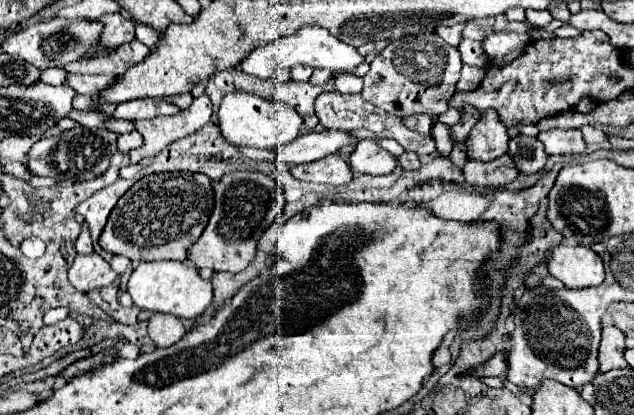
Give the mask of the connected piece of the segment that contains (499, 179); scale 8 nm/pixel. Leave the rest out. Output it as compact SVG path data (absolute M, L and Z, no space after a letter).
M505 154L503 158L495 158L491 162L467 160L467 164L463 166L463 176L473 186L497 188L513 182L519 176L519 172L515 170L515 164L511 162L511 158Z

